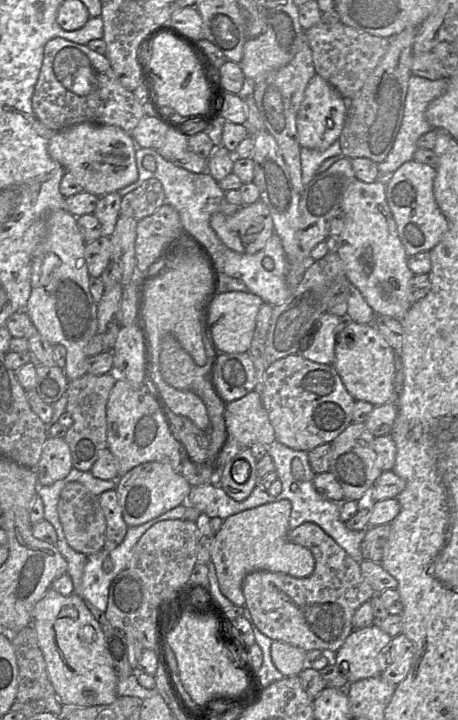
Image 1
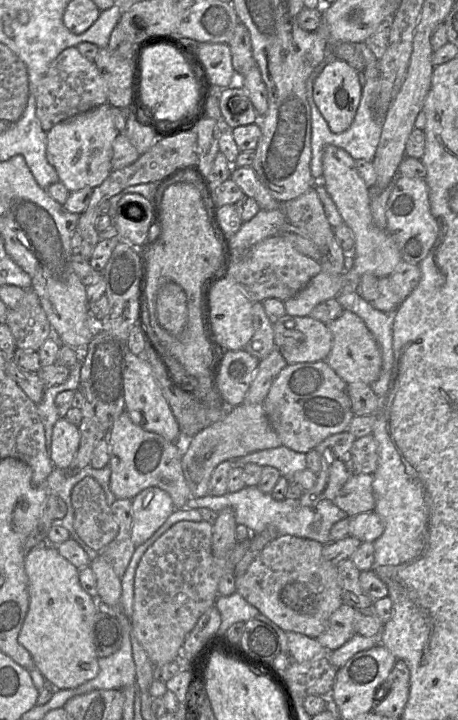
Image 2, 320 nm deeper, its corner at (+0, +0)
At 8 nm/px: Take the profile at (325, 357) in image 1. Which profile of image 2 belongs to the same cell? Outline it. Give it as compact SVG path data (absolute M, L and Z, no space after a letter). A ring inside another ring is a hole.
M288 314L270 320L275 345L288 364L326 361L332 348L326 324L310 316Z

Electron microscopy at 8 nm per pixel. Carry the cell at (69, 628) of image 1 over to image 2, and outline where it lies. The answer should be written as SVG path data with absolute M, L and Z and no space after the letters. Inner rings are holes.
M52 544L36 545L32 550L25 555L25 572L28 578L28 593L29 593L29 607L25 616L24 622L18 634L18 642L22 645L32 656L35 668L37 668L43 677L51 682L54 686L61 689L73 689L85 682L95 678L99 673L98 656L95 651L95 646L92 640L92 628L94 616L97 612L97 603L102 602L98 597L92 597L87 594L79 583L79 569L66 560L57 550L56 546Z

